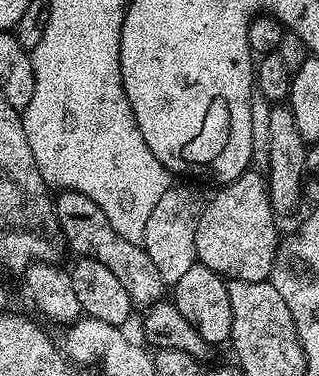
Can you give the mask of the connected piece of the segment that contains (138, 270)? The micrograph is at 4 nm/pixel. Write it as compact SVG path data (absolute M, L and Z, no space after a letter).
M60 189L58 194L54 199L55 218L59 222L59 233L64 243L68 247L72 246L76 255L90 255L105 264L105 268L109 268L109 272L113 272L113 276L117 276L117 280L125 284L125 292L129 292L132 307L146 308L160 301L164 297L165 283L157 268L153 268L153 260L149 260L142 245L125 240L125 236L121 236L121 232L117 232L113 224L109 224L109 216L105 216L105 212L101 212L101 208L97 208L97 204L89 200L89 196L76 190L64 189Z

